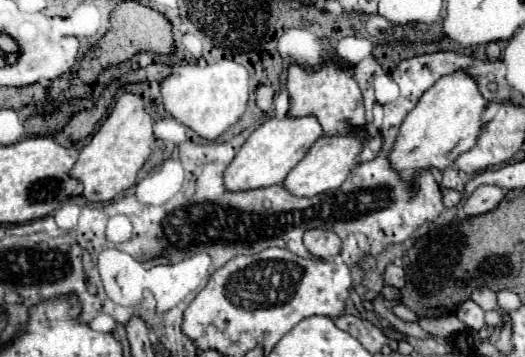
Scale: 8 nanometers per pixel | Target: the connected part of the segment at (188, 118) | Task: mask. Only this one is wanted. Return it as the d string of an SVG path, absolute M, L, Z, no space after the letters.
M230 59L218 63L200 61L194 65L178 65L160 87L166 113L208 141L214 141L232 127L244 115L248 103L248 71L244 65Z

